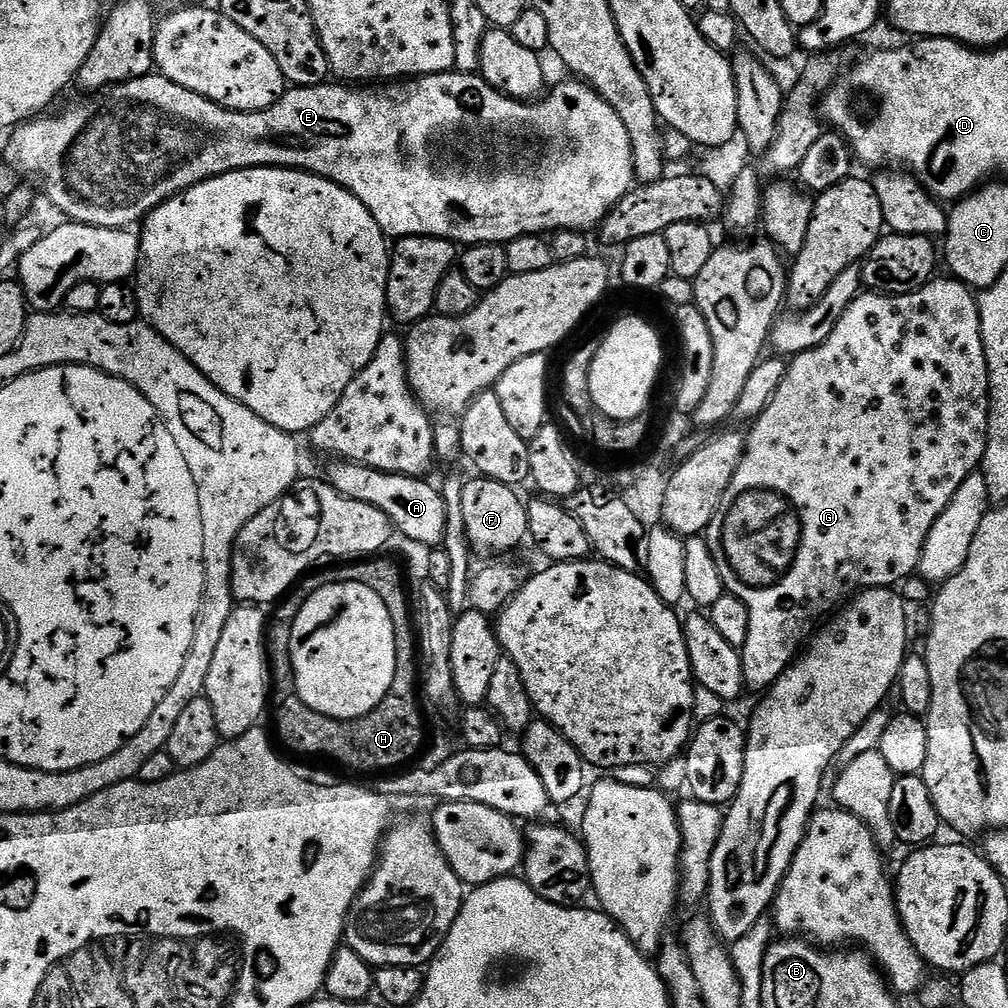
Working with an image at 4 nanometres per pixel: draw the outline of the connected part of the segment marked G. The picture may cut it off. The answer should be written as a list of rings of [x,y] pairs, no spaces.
[[[933,278],[929,280],[926,286],[922,286],[916,292],[902,294],[901,296],[883,296],[881,292],[861,291],[860,295],[857,296],[854,303],[850,306],[850,310],[846,310],[846,314],[842,314],[842,318],[838,318],[838,326],[834,326],[834,331],[830,334],[830,338],[826,338],[824,344],[791,357],[786,370],[786,378],[782,378],[782,386],[778,386],[774,398],[766,406],[766,410],[762,410],[762,414],[756,417],[751,425],[751,428],[753,427],[752,433],[750,431],[747,433],[744,457],[730,482],[730,486],[726,490],[726,494],[722,498],[722,502],[718,506],[718,510],[714,514],[714,518],[708,523],[706,539],[710,546],[710,554],[714,554],[714,562],[718,562],[718,574],[722,574],[725,593],[738,598],[742,602],[742,606],[746,606],[746,610],[750,610],[750,634],[742,647],[744,682],[749,689],[760,688],[759,690],[767,690],[771,688],[777,678],[787,670],[788,665],[797,659],[798,653],[805,647],[806,641],[817,631],[821,621],[833,611],[831,608],[835,604],[841,603],[840,605],[843,605],[853,594],[859,593],[866,588],[896,586],[899,580],[906,579],[911,572],[915,573],[920,566],[920,556],[924,552],[924,543],[930,534],[930,526],[934,526],[934,522],[938,522],[942,510],[946,510],[946,506],[950,506],[954,494],[958,494],[958,486],[962,486],[962,482],[966,482],[966,478],[973,476],[984,463],[984,451],[988,445],[988,363],[986,362],[984,343],[980,333],[980,305],[973,289],[963,284],[962,281],[955,278],[940,279]]]

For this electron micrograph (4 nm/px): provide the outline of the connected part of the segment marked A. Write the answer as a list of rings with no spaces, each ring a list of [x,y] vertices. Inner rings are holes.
[[[339,458],[331,461],[328,468],[327,483],[346,498],[366,502],[392,520],[392,527],[397,533],[405,535],[408,540],[429,546],[440,546],[444,543],[446,530],[447,506],[444,504],[441,489],[435,484],[427,484],[427,479],[418,476],[403,476],[393,472],[374,470],[370,466],[355,464]]]

